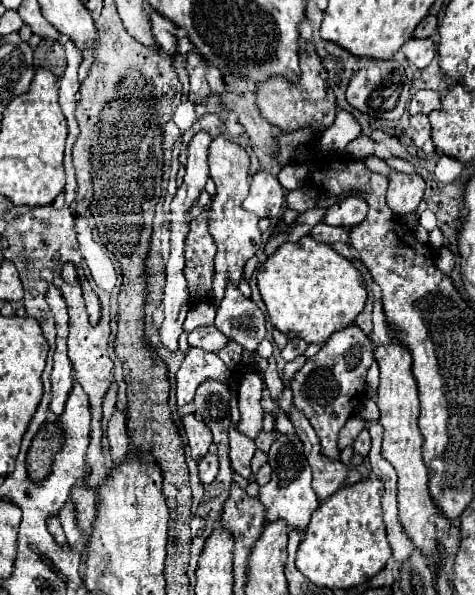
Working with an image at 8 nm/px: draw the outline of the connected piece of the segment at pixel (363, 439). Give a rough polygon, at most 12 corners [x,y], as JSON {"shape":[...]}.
{"shape":[[360,431],[354,441],[354,453],[368,457],[370,435]]}

